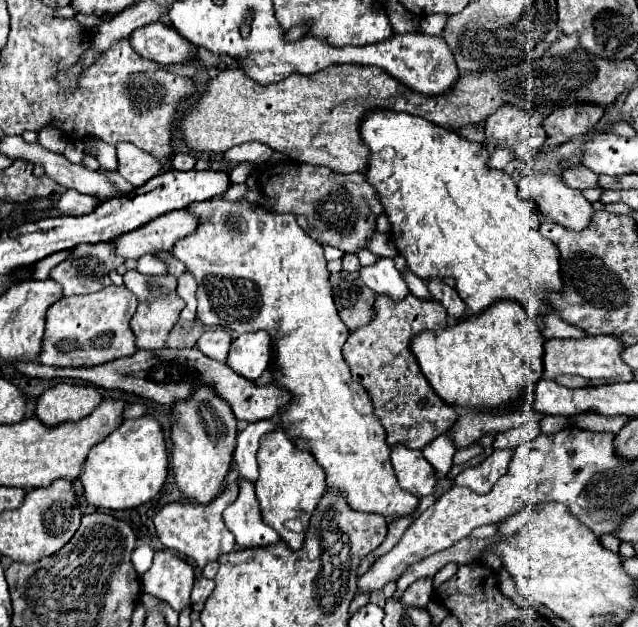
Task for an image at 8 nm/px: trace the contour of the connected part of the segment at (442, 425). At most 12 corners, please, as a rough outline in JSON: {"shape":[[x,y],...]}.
{"shape":[[374,295],[344,361],[390,445],[424,449],[448,431],[442,401],[408,349],[448,325],[434,299]]}

